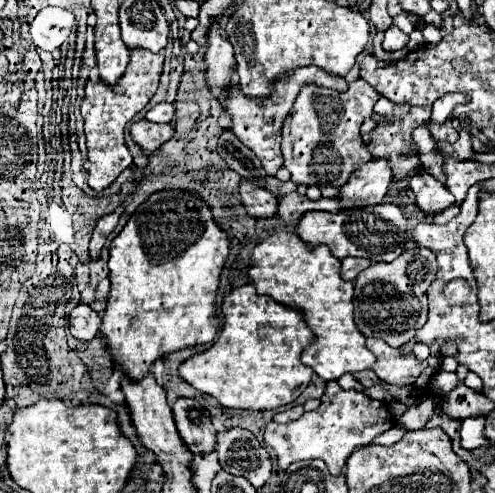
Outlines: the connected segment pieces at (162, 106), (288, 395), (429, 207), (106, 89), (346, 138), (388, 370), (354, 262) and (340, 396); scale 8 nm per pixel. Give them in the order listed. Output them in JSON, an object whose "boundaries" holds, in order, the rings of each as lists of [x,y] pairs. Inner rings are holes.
{"boundaries":[[[[159,102],[155,104],[147,116],[147,120],[151,122],[157,122],[157,124],[163,124],[163,122],[173,122],[175,120],[175,106],[171,102]]],[[[253,284],[239,286],[227,294],[221,310],[225,316],[221,336],[209,350],[187,358],[179,366],[179,376],[227,408],[275,410],[293,402],[313,376],[313,370],[301,362],[301,352],[315,342],[303,312],[283,306],[269,296],[259,296]],[[261,324],[269,326],[263,338],[257,334]]],[[[417,172],[409,180],[411,190],[415,192],[415,202],[423,212],[441,212],[447,206],[455,204],[455,196],[447,192],[445,184],[441,184],[435,176],[427,172]]],[[[131,50],[131,60],[125,74],[113,86],[103,82],[87,82],[85,96],[81,102],[81,114],[85,120],[87,136],[87,158],[89,158],[89,186],[93,190],[105,190],[115,182],[115,178],[133,164],[133,158],[125,146],[125,124],[135,118],[151,100],[159,86],[159,76],[163,68],[163,54]]],[[[363,78],[349,84],[349,90],[335,92],[317,84],[305,84],[283,124],[281,152],[285,168],[291,172],[291,180],[303,186],[333,186],[341,188],[347,184],[347,176],[355,168],[371,160],[367,142],[361,138],[361,124],[365,118],[373,116],[373,106],[379,100],[375,88],[371,88]],[[319,146],[319,160],[315,160],[315,150]]],[[[369,338],[367,348],[377,356],[373,372],[391,384],[397,386],[413,386],[415,378],[423,372],[427,362],[417,362],[415,356],[401,356],[397,348],[387,346],[383,340]]],[[[343,258],[341,260],[341,276],[343,280],[355,280],[361,270],[369,266],[369,260],[359,260],[359,258]]],[[[336,380],[327,381],[321,406],[317,410],[305,412],[299,420],[289,424],[269,422],[263,432],[263,444],[275,452],[277,464],[283,470],[287,470],[287,466],[297,460],[321,458],[323,462],[327,462],[329,472],[337,476],[343,472],[343,466],[355,448],[371,444],[377,434],[393,426],[389,408],[385,404],[371,402],[377,400],[371,400],[357,390],[342,390]]]]}

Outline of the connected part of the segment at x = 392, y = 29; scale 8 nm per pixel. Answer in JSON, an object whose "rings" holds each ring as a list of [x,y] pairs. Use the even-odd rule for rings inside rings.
{"rings":[[[389,26],[385,30],[385,40],[383,40],[385,50],[401,50],[405,48],[407,42],[409,42],[409,34],[401,32],[397,26]]]}

